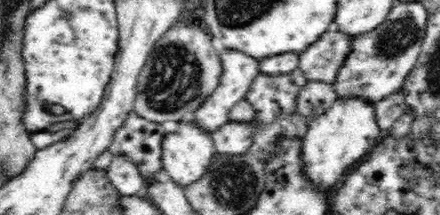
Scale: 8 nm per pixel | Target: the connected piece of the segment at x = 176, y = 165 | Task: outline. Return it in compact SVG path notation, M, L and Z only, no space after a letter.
M190 119L181 121L176 130L165 135L163 145L162 165L165 175L177 183L177 186L183 187L183 190L211 170L213 159L216 158L212 136L203 133Z

